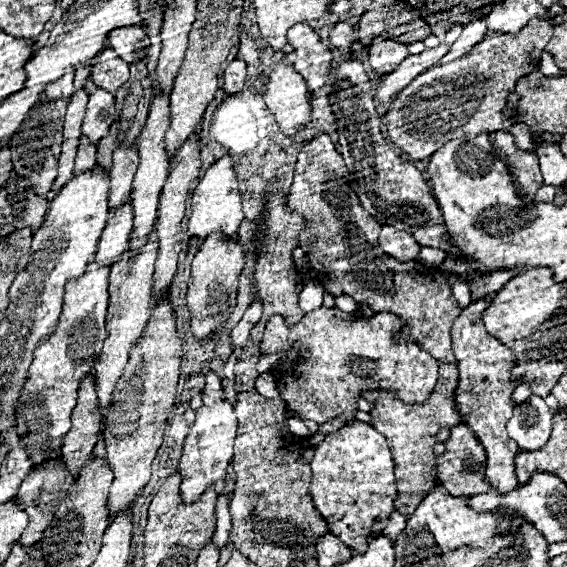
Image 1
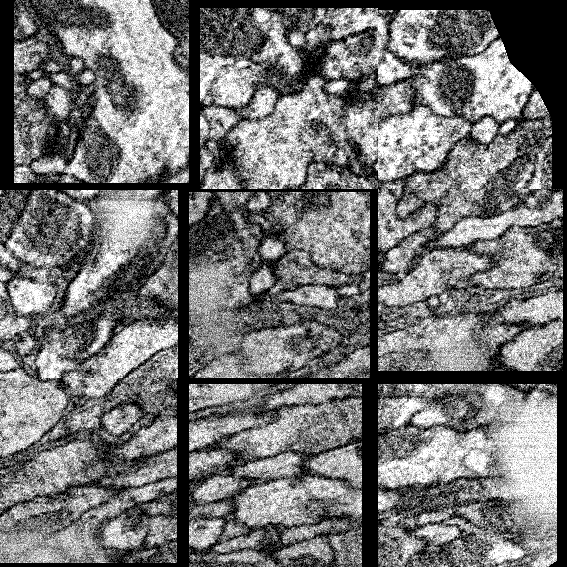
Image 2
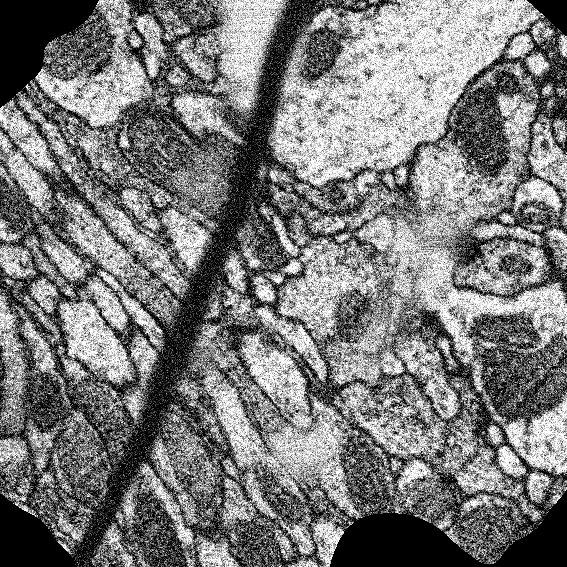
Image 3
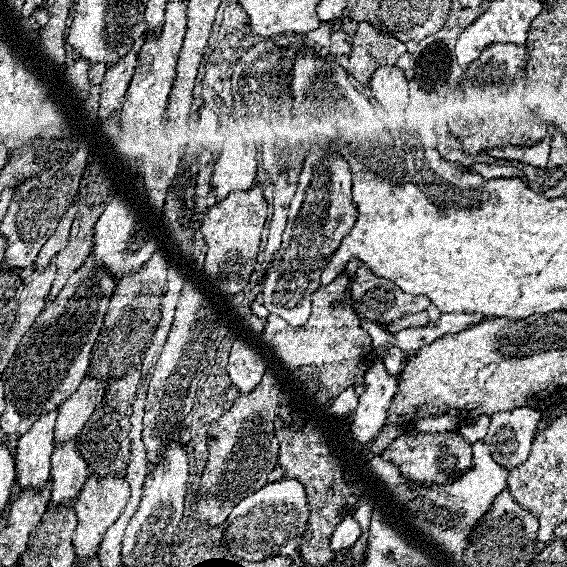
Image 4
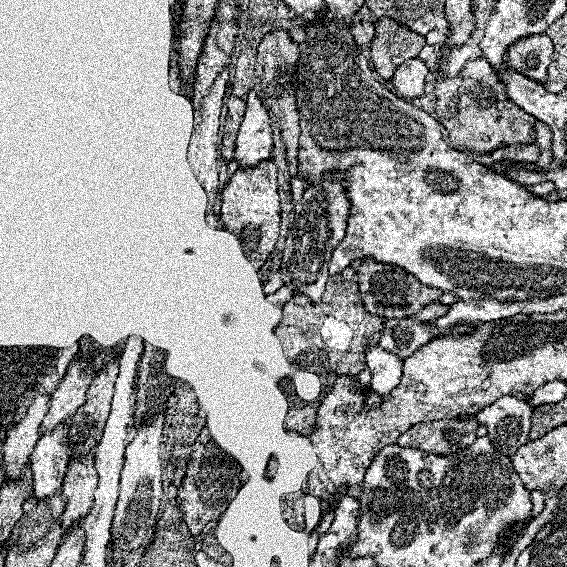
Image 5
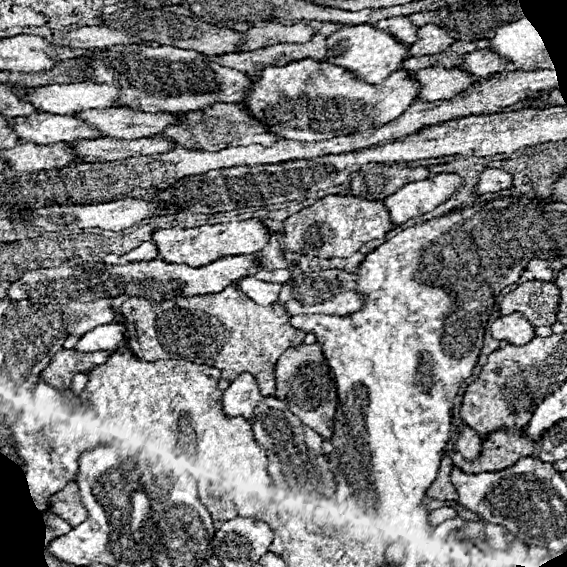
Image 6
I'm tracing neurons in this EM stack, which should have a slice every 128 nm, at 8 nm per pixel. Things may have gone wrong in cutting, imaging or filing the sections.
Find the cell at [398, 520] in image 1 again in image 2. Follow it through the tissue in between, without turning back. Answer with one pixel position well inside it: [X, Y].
[384, 68]

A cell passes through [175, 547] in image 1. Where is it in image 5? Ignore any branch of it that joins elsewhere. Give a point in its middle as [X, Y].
[212, 480]

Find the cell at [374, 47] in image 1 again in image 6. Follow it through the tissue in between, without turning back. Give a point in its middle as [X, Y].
[512, 329]

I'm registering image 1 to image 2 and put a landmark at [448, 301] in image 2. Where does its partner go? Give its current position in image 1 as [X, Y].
[181, 421]

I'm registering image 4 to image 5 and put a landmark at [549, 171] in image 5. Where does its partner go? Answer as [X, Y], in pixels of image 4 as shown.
[546, 179]

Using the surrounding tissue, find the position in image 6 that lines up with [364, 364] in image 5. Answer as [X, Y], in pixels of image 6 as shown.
[229, 385]

